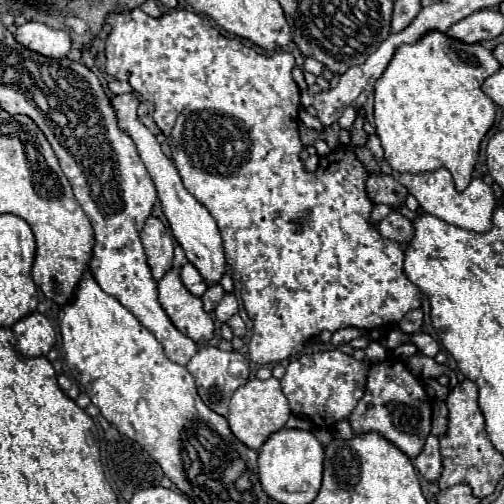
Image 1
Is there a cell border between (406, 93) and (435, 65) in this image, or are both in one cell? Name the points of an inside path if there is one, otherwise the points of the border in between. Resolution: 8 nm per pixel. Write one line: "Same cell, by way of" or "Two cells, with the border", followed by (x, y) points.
Same cell, by way of (422, 76)

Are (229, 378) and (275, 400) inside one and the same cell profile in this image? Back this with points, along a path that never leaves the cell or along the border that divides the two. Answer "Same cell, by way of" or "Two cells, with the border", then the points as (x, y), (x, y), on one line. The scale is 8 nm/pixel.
Two cells, with the border (227, 417), (229, 414), (230, 400), (232, 399), (234, 392), (238, 390), (240, 386), (246, 384), (246, 382), (248, 382), (249, 379)

